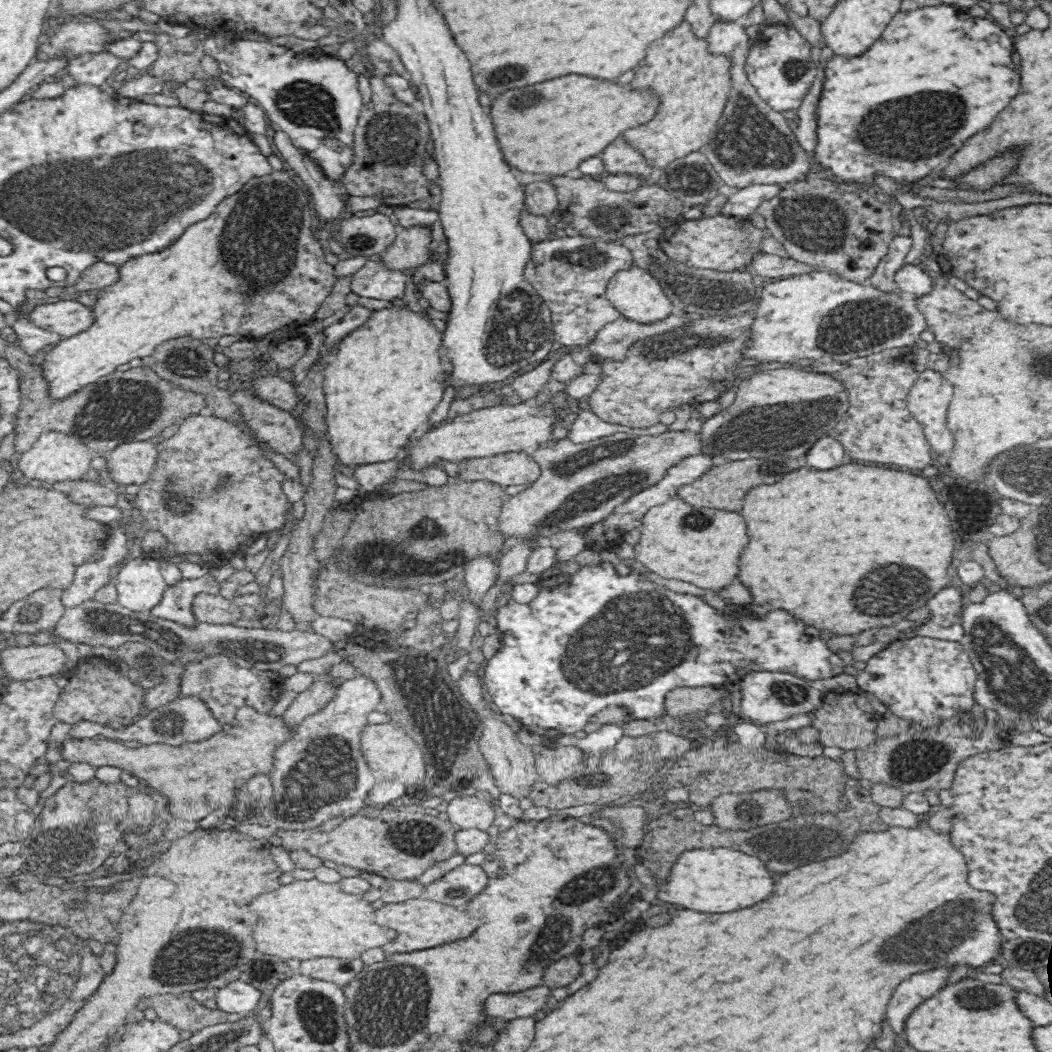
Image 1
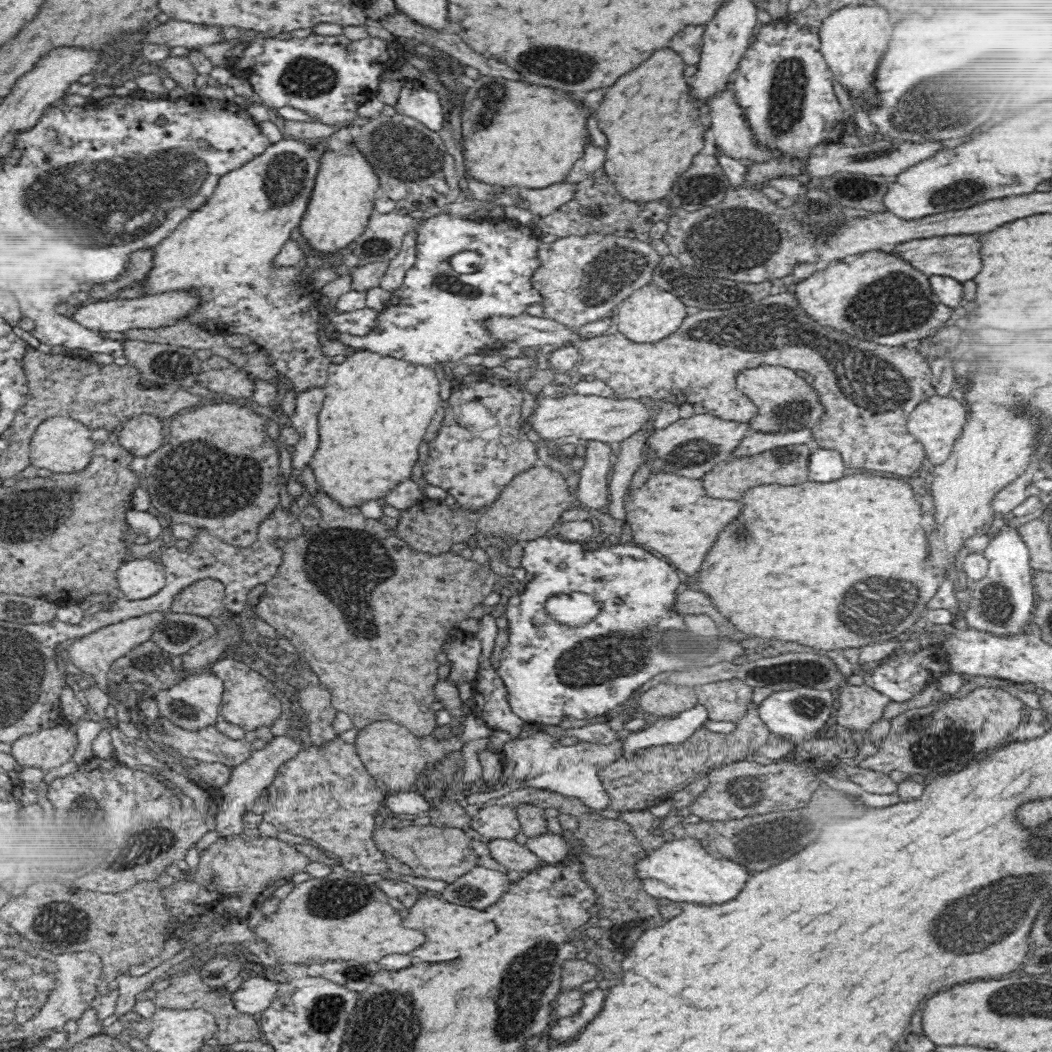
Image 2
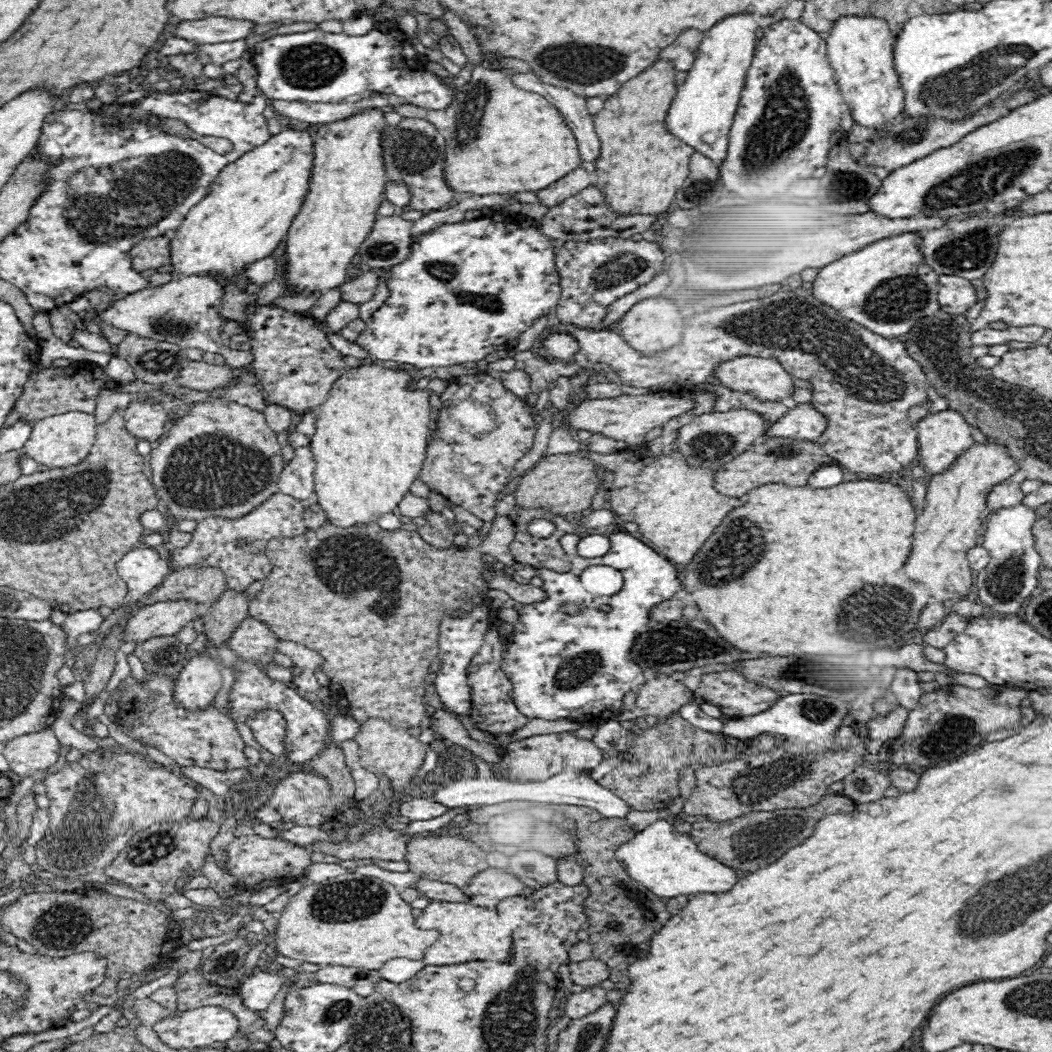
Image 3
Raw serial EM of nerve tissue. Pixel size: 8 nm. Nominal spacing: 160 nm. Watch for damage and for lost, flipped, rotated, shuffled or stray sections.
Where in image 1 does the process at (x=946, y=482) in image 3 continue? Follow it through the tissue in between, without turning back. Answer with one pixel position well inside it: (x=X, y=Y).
(x=1012, y=384)

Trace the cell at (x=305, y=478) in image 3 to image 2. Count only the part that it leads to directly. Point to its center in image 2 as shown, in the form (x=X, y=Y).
(x=305, y=419)

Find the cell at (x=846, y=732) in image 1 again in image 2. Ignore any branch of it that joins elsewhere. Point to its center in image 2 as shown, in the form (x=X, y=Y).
(x=859, y=708)

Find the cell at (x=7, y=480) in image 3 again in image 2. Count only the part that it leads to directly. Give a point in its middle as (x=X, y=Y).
(x=96, y=395)

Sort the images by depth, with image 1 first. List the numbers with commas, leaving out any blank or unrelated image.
1, 2, 3

